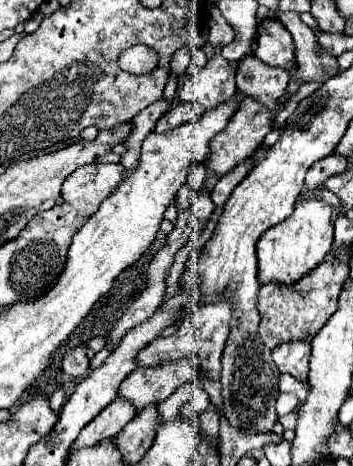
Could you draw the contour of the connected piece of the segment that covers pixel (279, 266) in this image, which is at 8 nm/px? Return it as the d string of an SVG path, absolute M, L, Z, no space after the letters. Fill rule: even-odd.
M303 201L295 205L295 211L279 225L267 229L257 241L257 277L259 283L295 285L331 251L333 243L333 207L323 201Z

